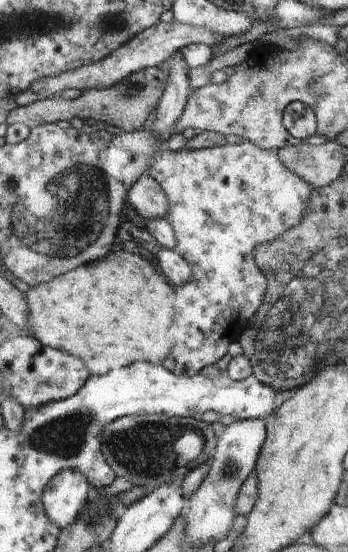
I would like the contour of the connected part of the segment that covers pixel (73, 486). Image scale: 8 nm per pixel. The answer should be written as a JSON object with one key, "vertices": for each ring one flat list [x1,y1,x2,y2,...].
{"vertices":[[75,469,59,471,44,486,45,515,62,529,72,525,87,502,88,478]]}

